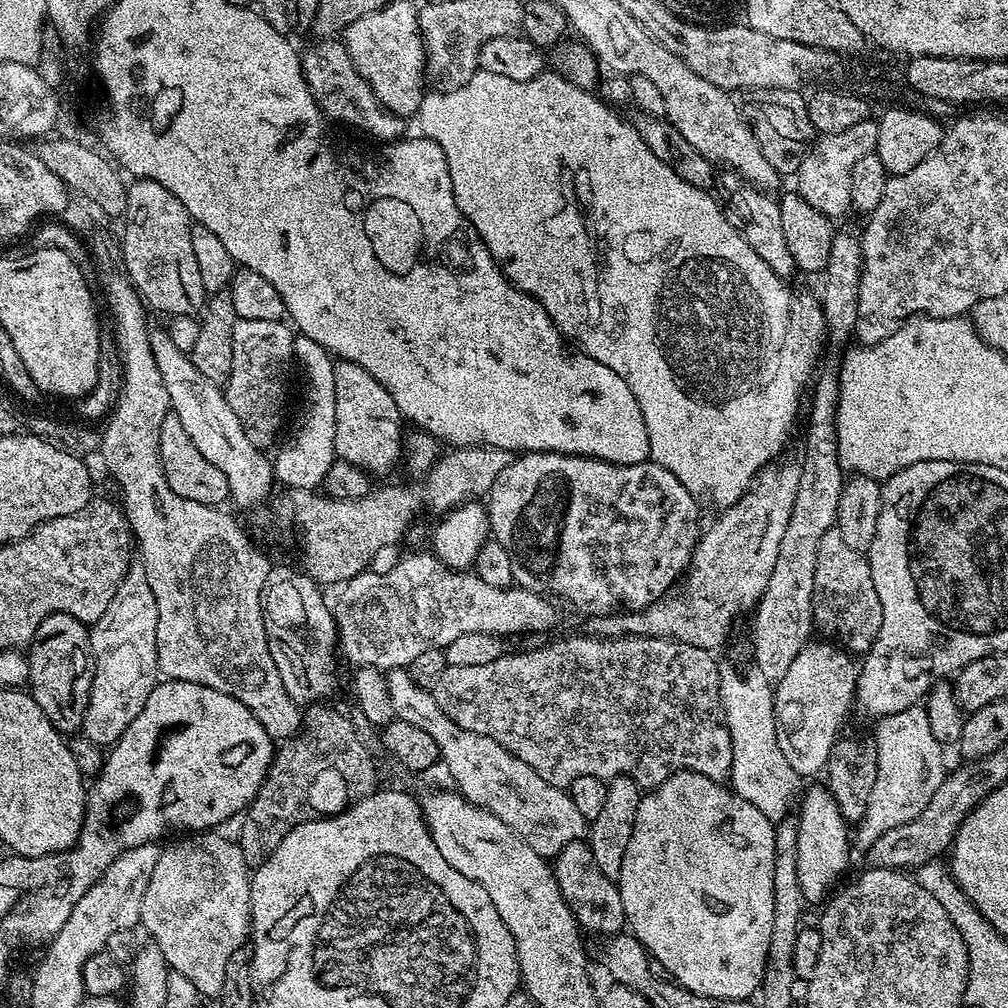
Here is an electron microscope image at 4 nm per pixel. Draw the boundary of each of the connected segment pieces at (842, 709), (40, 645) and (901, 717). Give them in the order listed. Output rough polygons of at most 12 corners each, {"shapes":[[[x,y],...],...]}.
{"shapes":[[[805,645],[774,686],[778,746],[823,773],[856,698],[857,661]],[[49,614],[26,649],[27,687],[62,734],[84,726],[89,625]],[[928,709],[879,717],[878,778],[863,823],[879,834],[922,814],[945,745]]]}

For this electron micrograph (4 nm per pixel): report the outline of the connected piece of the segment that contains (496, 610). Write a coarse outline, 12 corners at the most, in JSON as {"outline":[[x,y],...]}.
{"outline":[[428,550],[321,592],[353,667],[540,632],[547,595]]}

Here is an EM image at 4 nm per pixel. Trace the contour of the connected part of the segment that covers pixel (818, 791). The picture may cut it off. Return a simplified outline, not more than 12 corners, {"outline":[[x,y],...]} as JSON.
{"outline":[[827,787],[800,804],[796,865],[809,905],[847,870],[849,821]]}

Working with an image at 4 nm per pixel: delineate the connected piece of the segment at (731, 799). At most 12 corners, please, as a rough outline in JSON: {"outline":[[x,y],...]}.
{"outline":[[676,772],[641,795],[627,927],[681,988],[759,993],[773,821]]}

